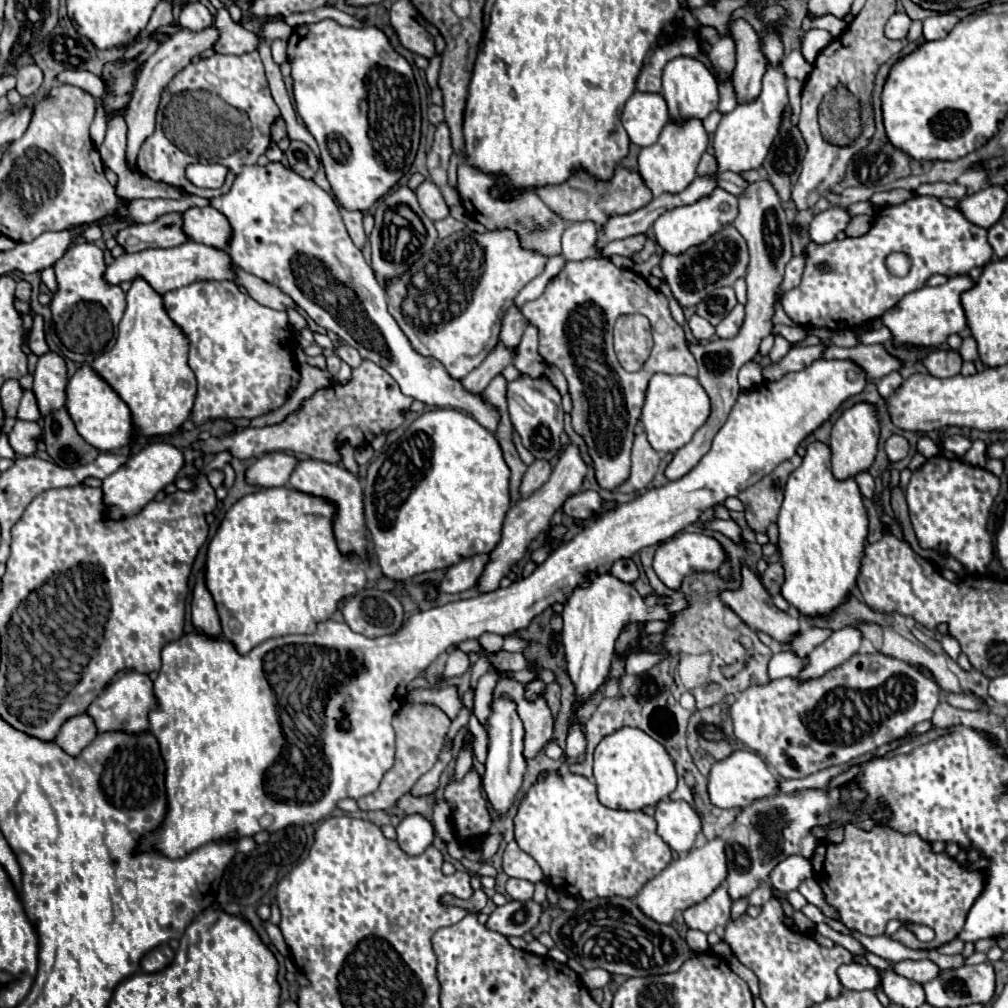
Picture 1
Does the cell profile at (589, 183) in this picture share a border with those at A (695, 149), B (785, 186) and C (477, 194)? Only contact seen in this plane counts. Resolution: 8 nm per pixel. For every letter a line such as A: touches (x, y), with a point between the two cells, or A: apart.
A: touches (645, 184)
B: apart
C: touches (549, 207)

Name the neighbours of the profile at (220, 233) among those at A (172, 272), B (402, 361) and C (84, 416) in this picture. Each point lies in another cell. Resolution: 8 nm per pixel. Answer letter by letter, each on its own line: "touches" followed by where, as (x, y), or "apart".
A: touches (206, 245)
B: touches (224, 220)
C: apart

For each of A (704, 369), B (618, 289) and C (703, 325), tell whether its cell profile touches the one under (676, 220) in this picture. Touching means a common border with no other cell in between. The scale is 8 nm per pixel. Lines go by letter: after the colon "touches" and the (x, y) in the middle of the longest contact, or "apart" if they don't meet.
A: touches (738, 210)
B: apart
C: apart

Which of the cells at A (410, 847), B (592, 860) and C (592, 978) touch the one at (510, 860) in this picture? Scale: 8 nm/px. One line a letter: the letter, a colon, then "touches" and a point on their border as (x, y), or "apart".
A: apart
B: touches (531, 857)
C: apart

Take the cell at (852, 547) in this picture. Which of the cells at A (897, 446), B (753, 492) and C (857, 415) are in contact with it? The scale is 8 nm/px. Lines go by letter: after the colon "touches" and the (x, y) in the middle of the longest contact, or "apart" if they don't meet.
A: apart
B: touches (784, 489)
C: touches (831, 468)

